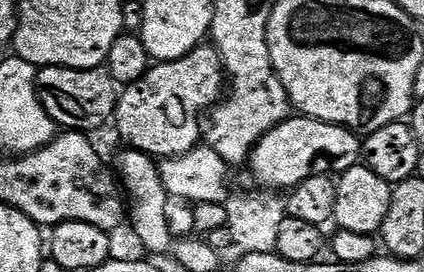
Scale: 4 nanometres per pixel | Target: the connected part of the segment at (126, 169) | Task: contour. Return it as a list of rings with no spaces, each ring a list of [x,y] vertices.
[[[122,148],[117,157],[115,173],[127,198],[127,221],[133,224],[133,233],[141,240],[145,249],[153,253],[165,253],[173,245],[173,229],[169,226],[169,217],[165,208],[171,204],[171,198],[161,178],[160,164],[149,154],[138,149]]]

